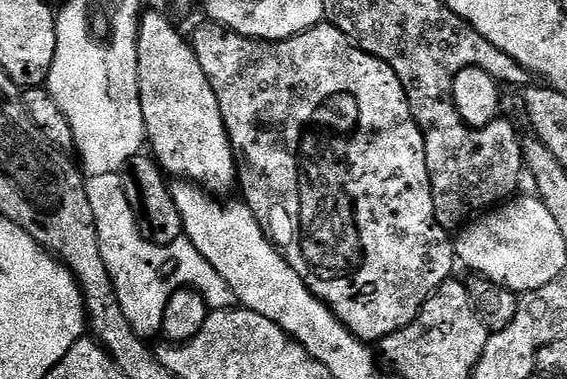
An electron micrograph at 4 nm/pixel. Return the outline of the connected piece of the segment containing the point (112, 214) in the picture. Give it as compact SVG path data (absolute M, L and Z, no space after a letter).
M121 172L87 176L85 183L88 203L92 206L92 215L96 219L96 235L100 239L100 255L104 259L104 267L108 267L110 282L114 285L120 303L120 311L124 311L124 319L128 319L128 324L132 326L132 331L136 331L136 335L151 339L150 337L157 338L161 334L168 299L172 299L172 295L176 295L176 291L181 289L194 289L204 298L211 310L232 309L238 305L238 299L232 287L228 287L228 283L224 281L224 275L220 275L220 271L216 271L216 267L212 267L212 263L208 263L208 259L204 259L204 255L196 251L191 241L179 239L170 245L157 245L144 239L138 229L134 212L130 210Z

